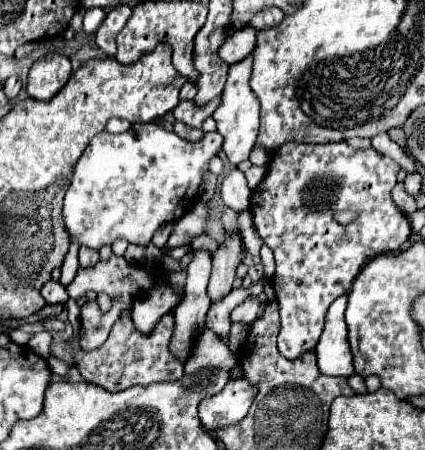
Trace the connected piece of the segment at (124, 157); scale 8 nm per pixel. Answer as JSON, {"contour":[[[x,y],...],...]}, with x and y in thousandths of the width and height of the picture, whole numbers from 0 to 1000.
{"contour":[[[362,271],[311,276],[287,298],[235,293],[184,356],[151,436],[151,493],[169,533],[226,556],[278,524],[344,547],[381,498],[424,489],[456,453],[475,387],[518,324],[513,293],[485,298],[471,316],[442,316]]]}

